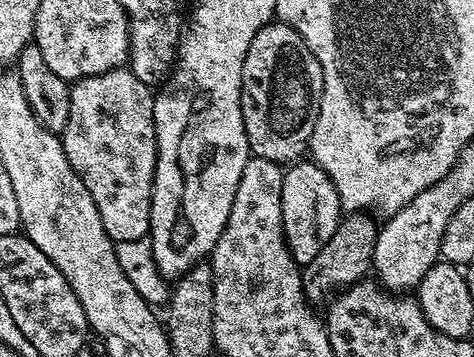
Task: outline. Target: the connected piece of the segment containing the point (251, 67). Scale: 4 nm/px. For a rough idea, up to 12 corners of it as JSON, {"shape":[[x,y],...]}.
{"shape":[[280,21],[247,49],[241,112],[250,152],[306,154],[323,69]]}

